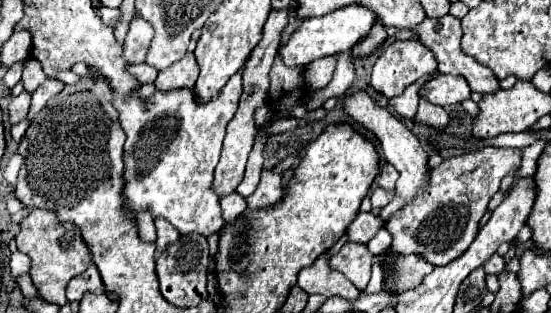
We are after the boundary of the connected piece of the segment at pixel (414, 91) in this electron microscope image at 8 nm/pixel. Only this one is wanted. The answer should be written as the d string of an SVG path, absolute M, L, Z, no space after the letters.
M429 76L420 78L417 82L408 86L404 92L389 100L389 104L400 116L404 118L414 118L419 104L419 88L429 80Z

